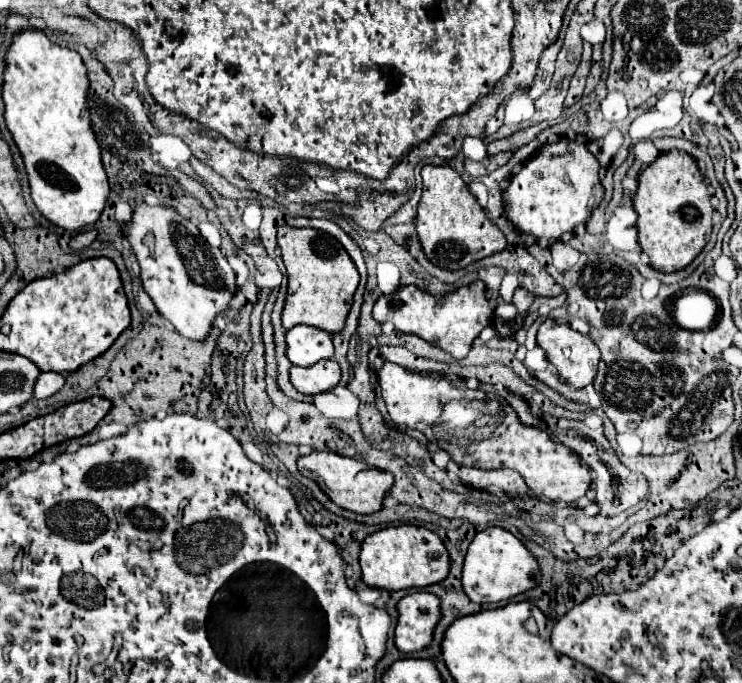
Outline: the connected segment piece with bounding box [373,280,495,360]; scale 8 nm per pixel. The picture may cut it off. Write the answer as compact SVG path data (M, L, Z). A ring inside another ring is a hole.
M477 280L469 286L461 286L455 292L443 294L441 298L437 298L417 286L401 286L391 296L381 296L375 302L373 318L381 324L393 322L397 330L421 336L423 340L431 342L437 348L443 348L453 358L461 360L463 356L467 356L467 352L473 346L473 340L481 334L481 330L485 326L489 326L491 320L495 318L495 312L489 306L485 292L487 292L487 288L481 280ZM393 302L399 302L399 306L393 306Z

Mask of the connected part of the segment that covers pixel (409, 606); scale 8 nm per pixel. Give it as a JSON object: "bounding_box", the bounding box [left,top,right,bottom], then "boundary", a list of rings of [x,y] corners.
{"bounding_box":[395,592,441,652],"boundary":[[[413,592],[397,604],[399,624],[395,644],[401,652],[421,652],[431,646],[435,628],[441,622],[439,598],[429,592]]]}

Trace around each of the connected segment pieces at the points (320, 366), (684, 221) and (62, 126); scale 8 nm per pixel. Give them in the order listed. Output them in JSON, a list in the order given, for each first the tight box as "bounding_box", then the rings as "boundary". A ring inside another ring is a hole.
[{"bounding_box":[291,360,341,396],"boundary":[[[321,360],[311,368],[291,368],[291,384],[307,396],[315,396],[335,388],[341,380],[341,368],[333,360]]]},{"bounding_box":[633,150,711,272],"boundary":[[[671,150],[661,154],[639,176],[639,188],[633,196],[633,208],[639,214],[639,244],[659,272],[677,272],[689,266],[711,238],[711,194],[705,186],[697,162],[687,152]]]},{"bounding_box":[3,30,111,232],"boundary":[[[27,30],[13,38],[13,44],[7,52],[7,68],[3,78],[5,122],[23,156],[35,206],[49,222],[69,232],[79,232],[85,226],[93,226],[107,206],[111,188],[103,168],[101,148],[91,124],[87,104],[91,82],[87,80],[87,68],[81,56],[69,48],[53,44],[43,32]]]}]

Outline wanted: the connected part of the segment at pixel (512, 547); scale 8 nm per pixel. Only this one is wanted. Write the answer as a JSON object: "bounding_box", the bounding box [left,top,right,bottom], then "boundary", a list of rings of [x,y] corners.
{"bounding_box":[463,528,541,604],"boundary":[[[487,528],[469,544],[463,562],[463,590],[475,604],[499,604],[541,584],[541,568],[523,542],[505,528]]]}

